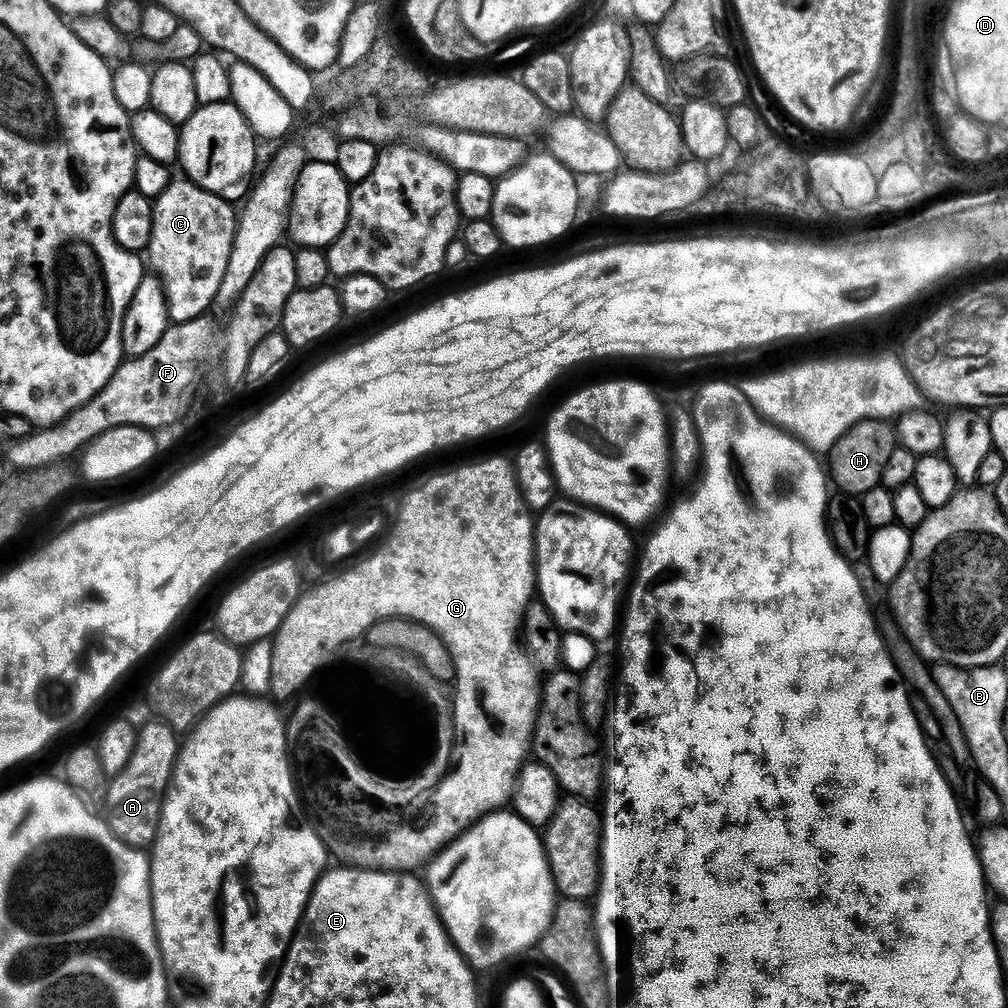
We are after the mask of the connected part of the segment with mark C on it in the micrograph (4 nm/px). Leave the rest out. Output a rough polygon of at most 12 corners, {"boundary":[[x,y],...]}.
{"boundary":[[173,179],[153,203],[146,262],[171,321],[221,293],[238,212]]}

